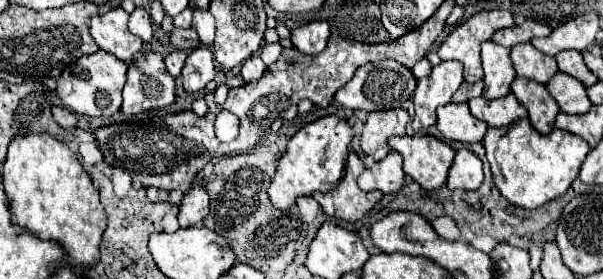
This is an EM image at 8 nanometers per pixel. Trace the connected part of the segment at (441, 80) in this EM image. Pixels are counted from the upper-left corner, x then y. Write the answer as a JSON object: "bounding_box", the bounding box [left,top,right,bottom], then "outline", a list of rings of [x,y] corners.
{"bounding_box":[413,61,463,129],"outline":[[[443,61],[433,67],[431,75],[419,79],[417,91],[413,95],[415,117],[413,129],[427,129],[437,123],[435,109],[447,105],[453,93],[463,83],[463,63],[461,61]]]}

